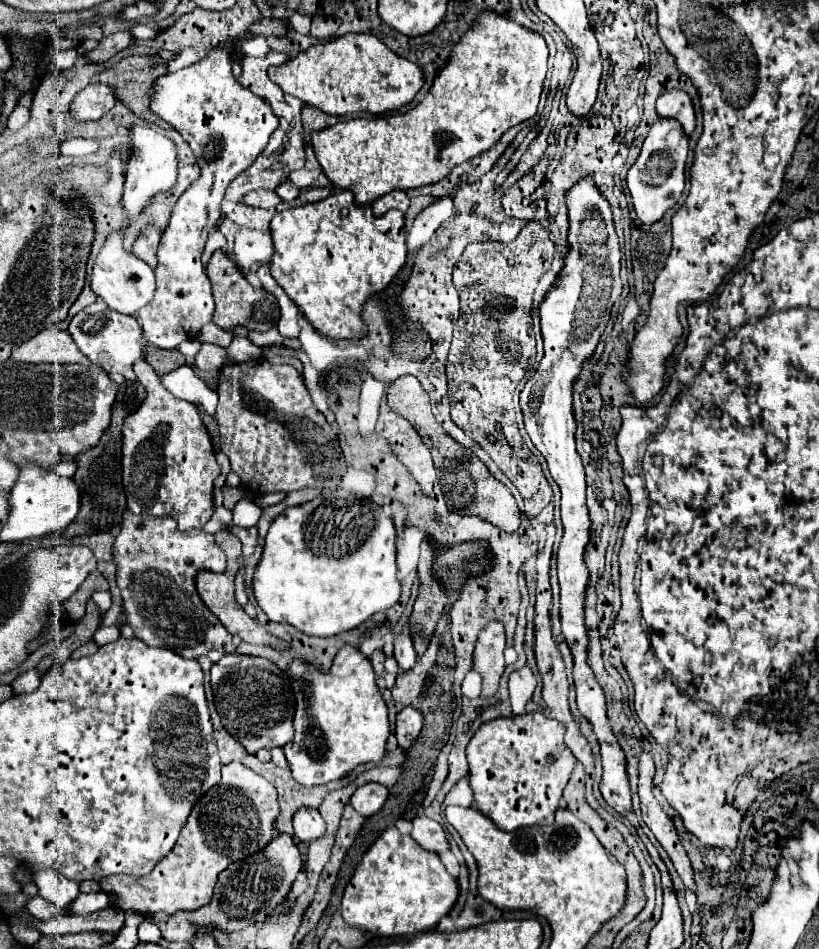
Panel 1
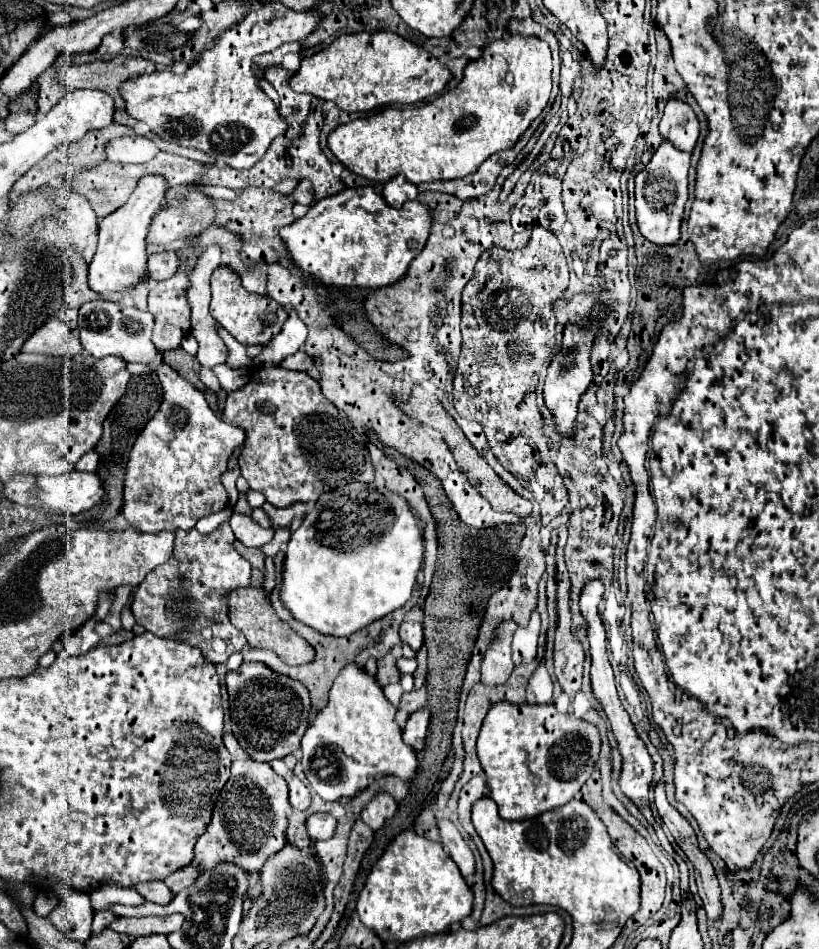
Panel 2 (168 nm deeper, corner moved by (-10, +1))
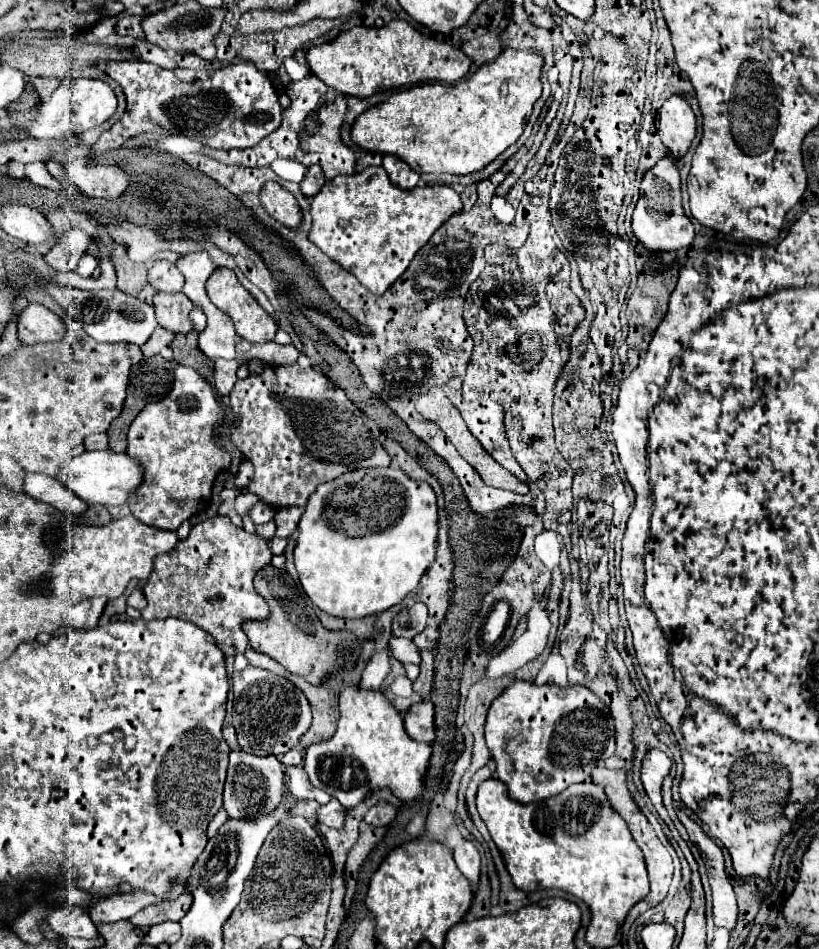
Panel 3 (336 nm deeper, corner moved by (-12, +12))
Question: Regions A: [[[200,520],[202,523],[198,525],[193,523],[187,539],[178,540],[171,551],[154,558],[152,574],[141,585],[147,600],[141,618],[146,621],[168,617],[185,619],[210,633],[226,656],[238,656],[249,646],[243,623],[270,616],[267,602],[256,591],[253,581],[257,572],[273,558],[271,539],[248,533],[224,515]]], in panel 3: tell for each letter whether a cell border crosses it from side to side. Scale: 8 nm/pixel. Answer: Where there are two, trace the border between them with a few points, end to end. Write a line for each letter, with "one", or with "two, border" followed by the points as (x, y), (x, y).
A: one

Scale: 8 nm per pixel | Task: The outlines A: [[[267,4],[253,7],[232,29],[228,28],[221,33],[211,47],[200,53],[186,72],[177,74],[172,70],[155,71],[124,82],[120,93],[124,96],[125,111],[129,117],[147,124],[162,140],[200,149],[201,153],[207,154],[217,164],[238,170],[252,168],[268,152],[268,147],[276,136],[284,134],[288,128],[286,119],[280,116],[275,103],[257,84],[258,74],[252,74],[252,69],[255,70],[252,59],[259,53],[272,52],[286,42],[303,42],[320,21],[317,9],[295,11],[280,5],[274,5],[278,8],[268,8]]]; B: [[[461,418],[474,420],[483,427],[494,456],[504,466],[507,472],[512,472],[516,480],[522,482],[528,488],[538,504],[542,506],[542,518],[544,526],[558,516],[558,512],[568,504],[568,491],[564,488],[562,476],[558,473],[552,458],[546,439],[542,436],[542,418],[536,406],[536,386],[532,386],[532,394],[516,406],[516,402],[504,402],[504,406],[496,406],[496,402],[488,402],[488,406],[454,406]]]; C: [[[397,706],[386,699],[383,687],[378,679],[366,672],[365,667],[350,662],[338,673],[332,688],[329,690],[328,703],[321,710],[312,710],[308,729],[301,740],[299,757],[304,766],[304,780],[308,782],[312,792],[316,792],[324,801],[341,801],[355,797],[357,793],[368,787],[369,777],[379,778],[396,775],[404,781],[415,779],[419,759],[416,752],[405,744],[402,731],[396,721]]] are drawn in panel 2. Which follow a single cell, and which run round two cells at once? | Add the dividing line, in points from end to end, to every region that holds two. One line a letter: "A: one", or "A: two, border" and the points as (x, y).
A: one
B: one
C: one

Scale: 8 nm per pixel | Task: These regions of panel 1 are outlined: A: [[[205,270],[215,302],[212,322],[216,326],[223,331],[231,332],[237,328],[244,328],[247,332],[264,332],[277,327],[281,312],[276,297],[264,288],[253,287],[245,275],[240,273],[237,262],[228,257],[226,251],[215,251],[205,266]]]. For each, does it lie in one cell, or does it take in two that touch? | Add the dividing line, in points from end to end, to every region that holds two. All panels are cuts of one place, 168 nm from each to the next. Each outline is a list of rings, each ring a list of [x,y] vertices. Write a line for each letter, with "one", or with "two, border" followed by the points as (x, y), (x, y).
A: one

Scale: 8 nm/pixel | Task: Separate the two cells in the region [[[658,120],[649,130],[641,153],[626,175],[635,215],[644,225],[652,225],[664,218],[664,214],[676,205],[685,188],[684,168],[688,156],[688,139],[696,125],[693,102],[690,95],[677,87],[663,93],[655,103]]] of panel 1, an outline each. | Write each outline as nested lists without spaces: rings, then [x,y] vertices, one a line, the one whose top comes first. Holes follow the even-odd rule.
[[[677,87],[663,93],[655,103],[656,113],[662,119],[675,119],[682,126],[683,134],[690,136],[696,125],[693,102],[690,95]]]
[[[658,118],[651,127],[639,157],[625,179],[635,215],[644,225],[661,221],[664,214],[678,203],[685,188],[684,168],[689,151],[689,136],[683,134],[682,126],[675,119]]]

